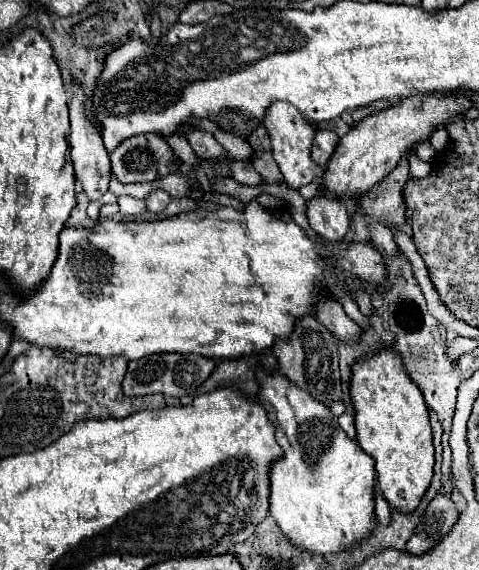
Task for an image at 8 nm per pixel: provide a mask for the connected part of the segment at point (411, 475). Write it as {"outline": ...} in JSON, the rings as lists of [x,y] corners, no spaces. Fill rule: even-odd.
{"outline":[[[384,349],[382,353],[374,353],[374,357],[354,363],[350,397],[356,409],[358,443],[376,461],[378,487],[384,499],[392,509],[412,513],[420,505],[434,475],[432,427],[420,389],[406,377],[398,353]]]}

